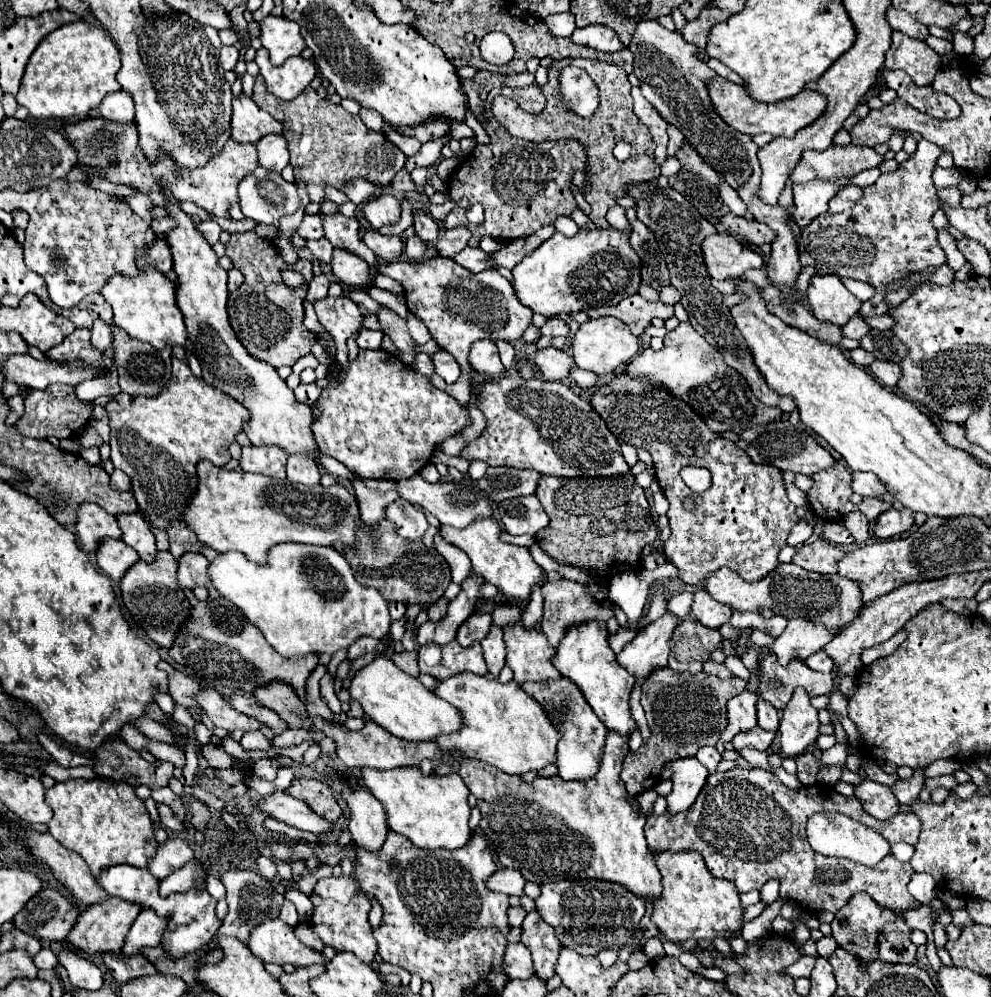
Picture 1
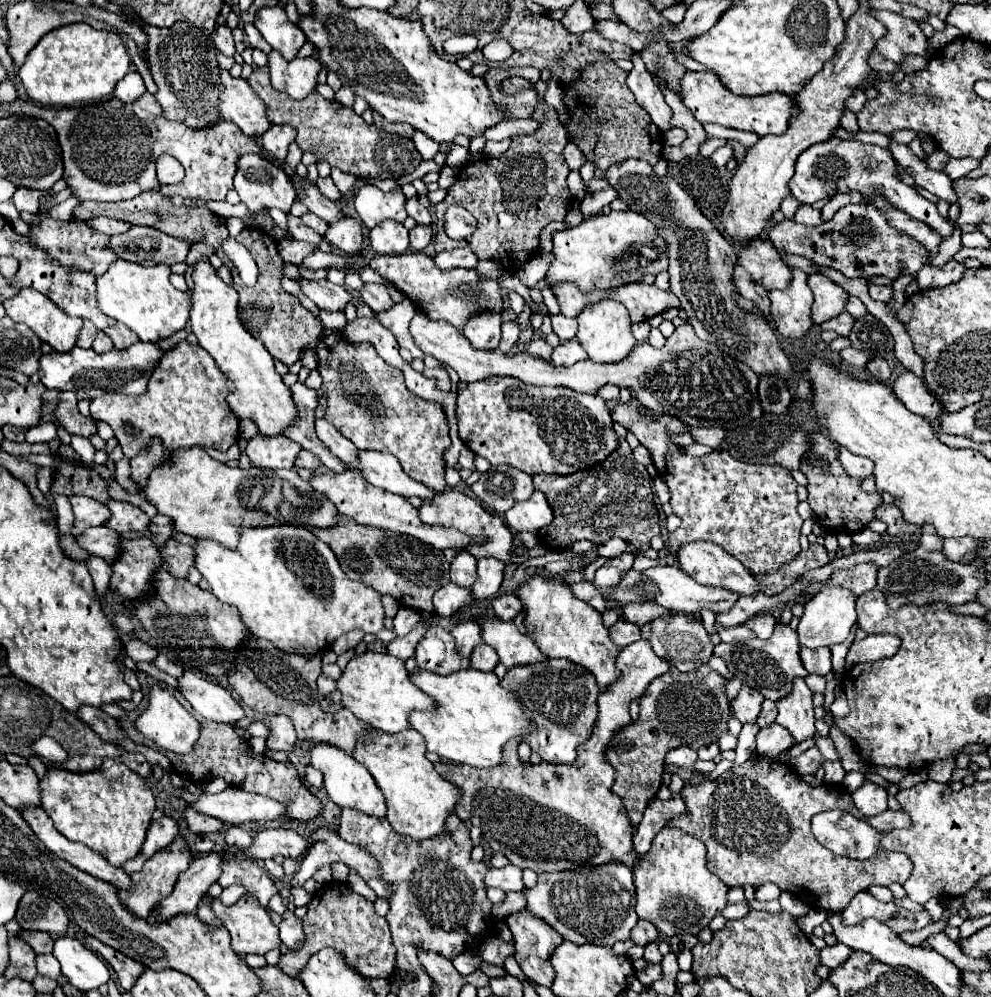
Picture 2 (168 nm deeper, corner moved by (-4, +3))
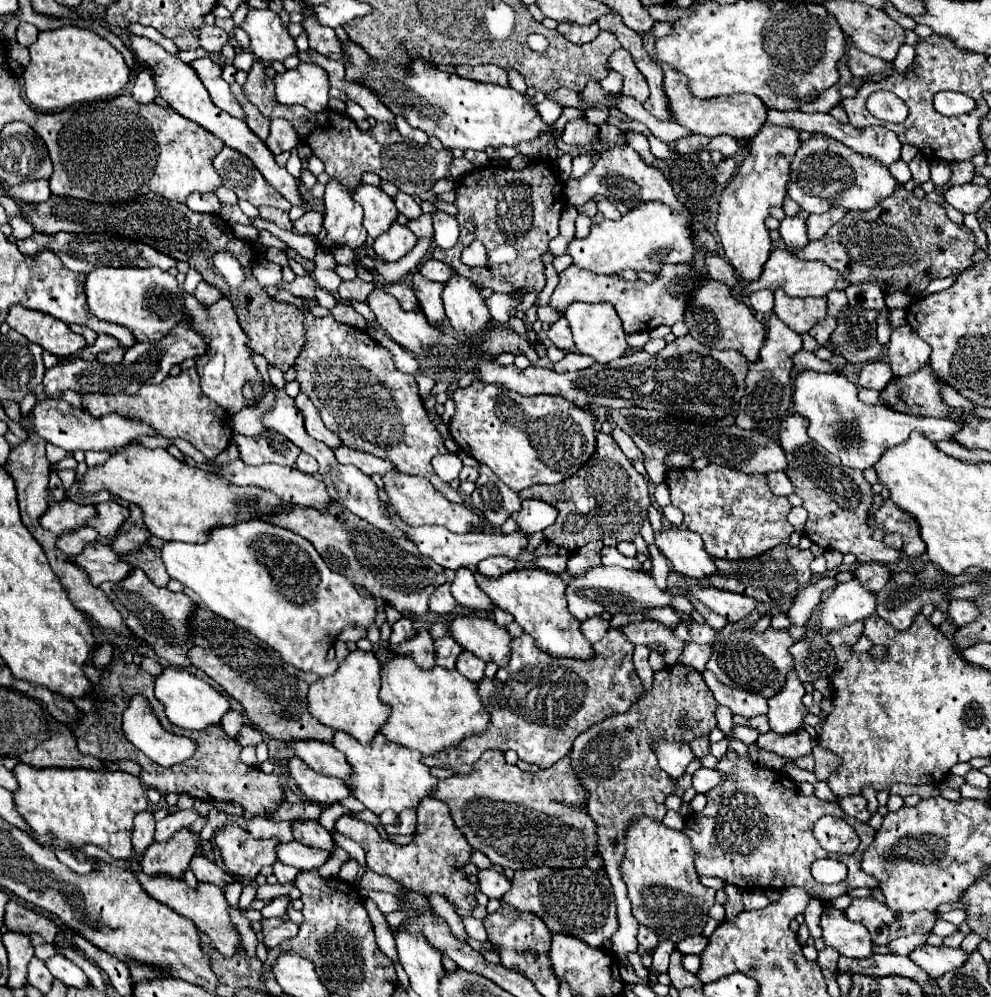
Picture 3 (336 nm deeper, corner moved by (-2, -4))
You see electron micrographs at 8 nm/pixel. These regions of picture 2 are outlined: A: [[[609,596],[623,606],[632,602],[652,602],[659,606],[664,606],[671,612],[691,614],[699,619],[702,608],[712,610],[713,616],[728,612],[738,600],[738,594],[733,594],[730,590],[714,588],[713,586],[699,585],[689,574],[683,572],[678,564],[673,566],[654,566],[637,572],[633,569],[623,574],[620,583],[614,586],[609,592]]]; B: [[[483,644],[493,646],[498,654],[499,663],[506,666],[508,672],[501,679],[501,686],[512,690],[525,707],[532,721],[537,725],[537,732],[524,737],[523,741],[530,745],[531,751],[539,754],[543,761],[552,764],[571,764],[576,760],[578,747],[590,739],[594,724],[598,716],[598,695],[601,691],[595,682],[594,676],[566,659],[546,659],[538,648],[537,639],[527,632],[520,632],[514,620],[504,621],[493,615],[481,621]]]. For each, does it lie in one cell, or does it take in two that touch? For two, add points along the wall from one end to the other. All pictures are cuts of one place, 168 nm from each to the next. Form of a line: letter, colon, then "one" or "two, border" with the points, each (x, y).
A: one
B: two, border (547, 659), (536, 664), (518, 665), (509, 669)

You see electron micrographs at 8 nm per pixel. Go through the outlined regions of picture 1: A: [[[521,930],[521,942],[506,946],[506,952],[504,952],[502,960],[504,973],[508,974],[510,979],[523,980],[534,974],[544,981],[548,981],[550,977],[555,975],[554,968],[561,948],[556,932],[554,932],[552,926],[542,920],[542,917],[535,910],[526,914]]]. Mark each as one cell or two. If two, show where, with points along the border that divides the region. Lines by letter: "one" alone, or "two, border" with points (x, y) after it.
A: two, border (520, 942), (527, 948), (530, 954), (533, 973)

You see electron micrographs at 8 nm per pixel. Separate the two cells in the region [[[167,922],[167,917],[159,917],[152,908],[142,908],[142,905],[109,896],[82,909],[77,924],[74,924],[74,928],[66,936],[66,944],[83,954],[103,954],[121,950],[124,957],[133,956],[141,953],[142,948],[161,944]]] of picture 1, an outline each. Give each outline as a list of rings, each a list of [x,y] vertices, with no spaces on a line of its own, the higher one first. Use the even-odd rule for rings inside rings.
[[[115,896],[106,897],[97,904],[82,909],[77,924],[74,924],[74,928],[66,936],[66,944],[83,954],[87,952],[92,955],[121,950],[123,942],[126,942],[131,925],[142,912],[142,909],[142,905],[131,904],[130,901]]]
[[[143,908],[127,933],[121,948],[124,957],[141,953],[142,948],[161,944],[163,932],[167,928],[167,917],[159,917],[152,908]]]

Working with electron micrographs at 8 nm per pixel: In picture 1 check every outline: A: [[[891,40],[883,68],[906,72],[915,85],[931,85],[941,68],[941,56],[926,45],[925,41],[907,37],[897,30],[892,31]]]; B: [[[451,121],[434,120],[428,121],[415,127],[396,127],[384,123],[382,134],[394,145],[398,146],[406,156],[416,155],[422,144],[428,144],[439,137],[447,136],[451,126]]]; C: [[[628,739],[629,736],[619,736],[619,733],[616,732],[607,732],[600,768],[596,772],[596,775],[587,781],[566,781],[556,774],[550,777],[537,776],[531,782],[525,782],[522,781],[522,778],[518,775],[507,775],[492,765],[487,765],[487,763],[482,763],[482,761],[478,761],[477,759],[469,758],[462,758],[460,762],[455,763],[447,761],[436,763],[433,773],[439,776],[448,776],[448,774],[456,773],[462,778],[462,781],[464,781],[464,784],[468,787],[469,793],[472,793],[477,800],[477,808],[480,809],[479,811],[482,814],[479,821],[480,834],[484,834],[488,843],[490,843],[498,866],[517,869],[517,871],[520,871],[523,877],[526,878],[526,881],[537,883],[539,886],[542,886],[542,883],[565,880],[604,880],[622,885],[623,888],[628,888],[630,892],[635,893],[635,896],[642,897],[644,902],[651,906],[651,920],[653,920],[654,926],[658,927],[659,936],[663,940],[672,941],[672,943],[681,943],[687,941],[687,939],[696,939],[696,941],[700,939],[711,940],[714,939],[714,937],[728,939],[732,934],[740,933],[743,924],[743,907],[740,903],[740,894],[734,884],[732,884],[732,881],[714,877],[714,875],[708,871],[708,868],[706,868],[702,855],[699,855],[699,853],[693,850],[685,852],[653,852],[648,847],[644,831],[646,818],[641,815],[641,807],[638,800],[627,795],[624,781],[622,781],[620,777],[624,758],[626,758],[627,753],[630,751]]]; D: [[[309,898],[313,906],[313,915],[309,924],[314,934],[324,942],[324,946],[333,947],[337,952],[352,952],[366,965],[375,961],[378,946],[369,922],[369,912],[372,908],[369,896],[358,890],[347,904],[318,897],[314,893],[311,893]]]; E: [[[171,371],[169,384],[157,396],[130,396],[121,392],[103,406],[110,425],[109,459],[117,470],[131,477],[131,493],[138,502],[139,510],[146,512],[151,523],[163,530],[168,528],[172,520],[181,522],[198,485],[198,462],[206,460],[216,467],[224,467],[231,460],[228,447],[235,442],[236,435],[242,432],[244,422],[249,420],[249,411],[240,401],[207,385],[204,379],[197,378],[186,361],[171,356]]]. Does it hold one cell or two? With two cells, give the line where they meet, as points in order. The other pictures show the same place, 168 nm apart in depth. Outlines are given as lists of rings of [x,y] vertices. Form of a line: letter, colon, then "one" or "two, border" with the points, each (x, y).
A: one
B: two, border (396, 127), (404, 134), (414, 137), (421, 144)
C: two, border (654, 852), (653, 861), (659, 871), (661, 891), (650, 904)
D: one
E: one

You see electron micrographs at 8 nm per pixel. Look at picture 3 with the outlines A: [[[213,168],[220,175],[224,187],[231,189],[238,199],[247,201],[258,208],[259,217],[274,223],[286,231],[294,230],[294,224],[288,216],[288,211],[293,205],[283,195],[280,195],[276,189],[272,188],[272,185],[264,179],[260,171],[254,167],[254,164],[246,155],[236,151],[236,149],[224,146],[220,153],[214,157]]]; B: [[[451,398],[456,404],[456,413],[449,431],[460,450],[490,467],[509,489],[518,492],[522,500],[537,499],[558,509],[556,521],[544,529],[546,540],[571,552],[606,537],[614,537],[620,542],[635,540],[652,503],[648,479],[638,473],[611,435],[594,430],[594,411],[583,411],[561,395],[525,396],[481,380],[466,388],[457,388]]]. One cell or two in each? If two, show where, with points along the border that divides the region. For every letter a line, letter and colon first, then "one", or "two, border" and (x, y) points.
A: two, border (258, 208), (266, 205), (287, 212)
B: two, border (595, 431), (593, 450), (578, 470), (559, 482), (531, 484), (518, 492)

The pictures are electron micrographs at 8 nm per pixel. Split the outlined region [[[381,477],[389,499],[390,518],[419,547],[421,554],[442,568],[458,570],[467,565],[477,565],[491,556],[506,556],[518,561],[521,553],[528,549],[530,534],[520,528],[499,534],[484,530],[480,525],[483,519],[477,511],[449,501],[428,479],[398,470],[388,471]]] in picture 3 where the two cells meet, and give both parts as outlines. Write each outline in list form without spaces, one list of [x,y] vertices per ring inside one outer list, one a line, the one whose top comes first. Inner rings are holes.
[[[398,470],[388,471],[382,475],[384,489],[389,499],[389,508],[396,512],[398,518],[406,525],[416,528],[424,525],[438,525],[449,529],[451,533],[463,534],[473,530],[480,531],[483,526],[482,517],[477,511],[468,507],[462,506],[449,501],[443,494],[440,494],[432,483],[418,475],[410,475],[401,473]]]
[[[389,508],[389,516],[393,519],[398,528],[407,534],[407,538],[419,547],[421,554],[430,557],[442,568],[458,570],[467,565],[477,565],[480,561],[491,556],[506,556],[510,559],[519,560],[521,553],[528,549],[530,534],[522,529],[513,530],[511,533],[493,534],[488,530],[473,530],[468,533],[451,533],[449,529],[438,525],[424,525],[420,527],[410,527],[397,517],[396,512]]]

